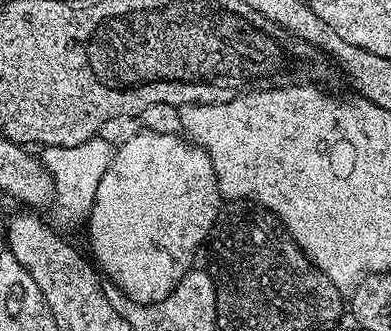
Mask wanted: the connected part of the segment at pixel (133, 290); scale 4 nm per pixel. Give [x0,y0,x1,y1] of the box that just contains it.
[85,130,221,303]

